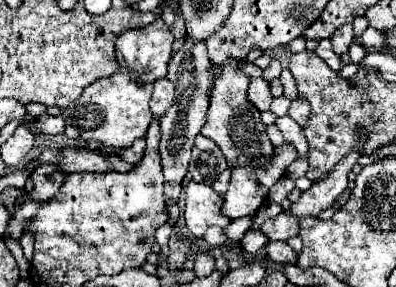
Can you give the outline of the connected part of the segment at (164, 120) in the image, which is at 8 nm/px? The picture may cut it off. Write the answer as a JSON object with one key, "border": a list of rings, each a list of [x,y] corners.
{"border":[[[187,39],[185,47],[177,51],[169,63],[167,79],[175,83],[175,103],[167,111],[167,115],[161,117],[161,145],[159,145],[159,155],[161,155],[163,175],[165,175],[165,199],[179,197],[181,181],[189,167],[193,141],[201,133],[203,123],[207,123],[207,103],[209,103],[207,89],[211,87],[209,65],[211,61],[207,57],[205,43],[191,41],[191,39]]]}

